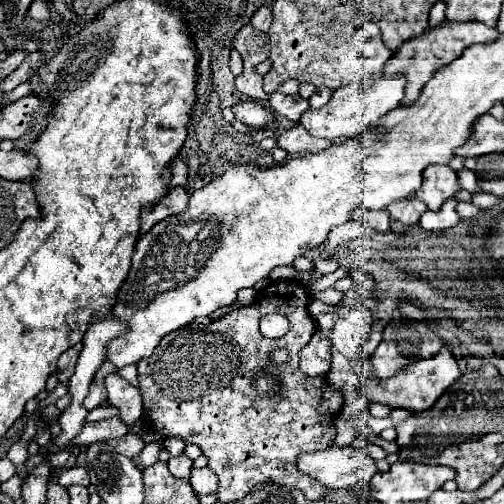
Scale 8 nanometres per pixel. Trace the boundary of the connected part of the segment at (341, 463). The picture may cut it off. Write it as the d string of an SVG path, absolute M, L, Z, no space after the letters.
M350 446L304 452L296 460L296 466L300 472L330 490L352 488L362 480L370 482L376 474L374 460L366 454L366 450L356 450Z

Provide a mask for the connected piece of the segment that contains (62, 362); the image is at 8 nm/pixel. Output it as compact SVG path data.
M74 344L72 348L68 348L68 352L64 352L58 358L58 380L60 382L68 382L68 378L72 376L80 350L82 350L82 344Z

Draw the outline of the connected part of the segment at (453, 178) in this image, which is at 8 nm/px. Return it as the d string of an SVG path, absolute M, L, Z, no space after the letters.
M428 166L424 170L424 182L420 186L420 200L426 202L430 210L438 210L444 200L452 198L460 190L458 174L450 166Z

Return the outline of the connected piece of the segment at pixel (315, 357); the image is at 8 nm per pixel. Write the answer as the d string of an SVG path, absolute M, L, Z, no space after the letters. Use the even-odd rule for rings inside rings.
M316 330L310 342L300 352L300 370L308 376L326 376L330 370L330 340L322 330Z

